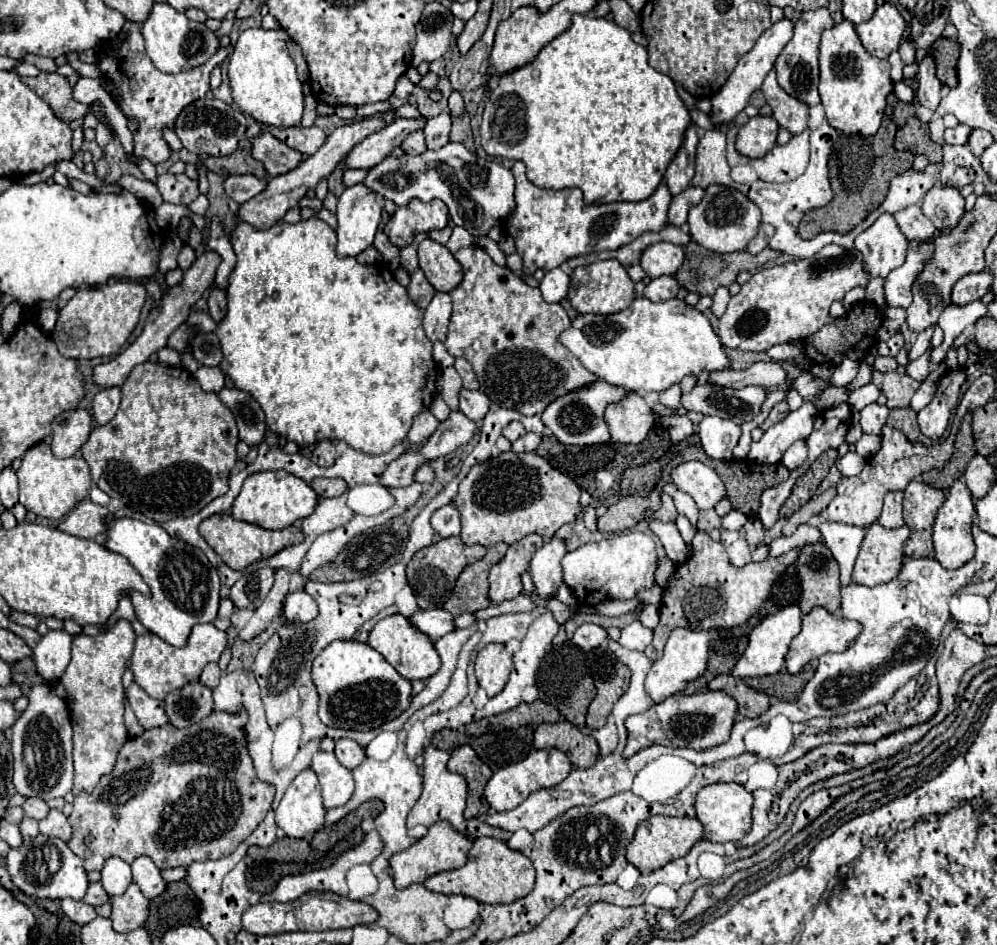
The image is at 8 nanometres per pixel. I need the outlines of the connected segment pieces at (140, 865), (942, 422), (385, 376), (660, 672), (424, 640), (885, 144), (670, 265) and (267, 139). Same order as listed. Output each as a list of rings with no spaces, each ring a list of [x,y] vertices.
[[[138,856],[130,866],[134,882],[140,886],[146,898],[156,898],[158,894],[164,892],[166,882],[160,876],[160,868],[148,856]]]
[[[948,370],[946,376],[938,382],[938,390],[932,402],[918,412],[918,426],[924,436],[940,438],[944,434],[952,410],[958,404],[958,394],[964,378],[964,370]]]
[[[310,218],[298,224],[286,224],[278,220],[274,226],[266,230],[256,230],[248,222],[238,222],[232,230],[230,242],[236,252],[236,268],[232,270],[228,278],[226,298],[228,298],[228,310],[226,316],[218,322],[216,336],[220,340],[222,348],[222,362],[220,370],[234,382],[238,390],[244,390],[252,394],[258,404],[262,406],[266,414],[266,424],[272,432],[294,440],[300,446],[310,446],[314,442],[332,438],[332,440],[344,440],[348,446],[368,452],[368,454],[382,454],[388,452],[394,444],[404,442],[408,428],[412,424],[412,418],[430,406],[430,402],[436,396],[436,378],[438,378],[438,366],[432,360],[432,342],[426,338],[422,330],[422,318],[424,310],[418,308],[406,294],[406,288],[402,288],[392,272],[382,266],[370,266],[370,264],[358,264],[356,258],[336,258],[335,230],[326,222],[318,218]]]
[[[674,628],[672,634],[668,636],[668,642],[664,646],[662,658],[658,658],[648,676],[646,676],[646,694],[654,702],[662,702],[664,698],[680,692],[686,688],[688,682],[696,680],[704,670],[706,670],[706,660],[708,660],[708,642],[710,636],[706,630],[688,630],[688,628]]]
[[[392,614],[392,616],[380,620],[368,636],[368,646],[374,648],[378,654],[382,654],[386,658],[386,662],[406,680],[416,680],[416,678],[426,680],[440,668],[440,658],[438,658],[438,652],[434,650],[434,644],[430,642],[430,638],[420,634],[408,622],[408,618],[402,614]]]
[[[890,94],[888,110],[884,114],[882,126],[874,136],[844,136],[842,134],[834,142],[834,152],[830,156],[830,186],[832,186],[834,198],[828,206],[822,206],[820,210],[810,210],[808,214],[804,214],[798,226],[800,238],[810,240],[818,236],[820,232],[838,232],[838,234],[850,232],[872,210],[876,210],[880,202],[886,198],[890,178],[912,168],[914,154],[910,150],[894,150],[896,126],[890,118],[890,108],[894,102],[896,102],[896,96]]]
[[[658,242],[648,246],[640,256],[640,266],[650,278],[658,278],[662,274],[674,274],[684,260],[684,248],[670,244],[670,242]]]
[[[262,132],[260,136],[254,138],[252,156],[264,164],[264,168],[270,176],[284,174],[284,172],[296,168],[302,160],[300,152],[292,150],[290,146],[284,146],[284,142],[274,138],[270,132]]]

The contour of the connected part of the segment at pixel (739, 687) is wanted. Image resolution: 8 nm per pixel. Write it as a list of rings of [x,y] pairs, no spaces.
[[[730,674],[716,676],[708,684],[708,690],[720,690],[732,696],[738,702],[738,712],[744,718],[758,718],[762,712],[766,712],[768,702],[770,702],[770,698],[764,692],[756,692],[748,688],[740,678],[732,678]]]

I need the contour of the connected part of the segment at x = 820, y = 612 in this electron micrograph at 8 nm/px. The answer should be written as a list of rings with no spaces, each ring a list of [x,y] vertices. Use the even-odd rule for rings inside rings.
[[[814,608],[810,614],[802,616],[802,630],[800,634],[792,640],[790,644],[790,650],[786,654],[786,670],[790,674],[798,674],[802,670],[804,664],[808,664],[810,660],[816,660],[820,658],[822,654],[828,654],[828,652],[844,652],[848,648],[848,644],[860,634],[860,624],[858,622],[852,622],[852,620],[842,620],[842,618],[836,618],[834,614],[830,614],[828,610],[824,608]]]

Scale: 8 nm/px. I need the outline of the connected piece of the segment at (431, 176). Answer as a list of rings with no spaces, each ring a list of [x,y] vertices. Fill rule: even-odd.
[[[454,142],[436,152],[426,150],[426,154],[420,156],[386,156],[380,164],[368,170],[362,184],[374,194],[392,200],[396,206],[406,206],[412,198],[422,202],[440,198],[448,206],[454,224],[466,228],[472,236],[486,236],[496,224],[502,224],[516,210],[514,174],[498,162],[480,160],[462,144]]]

